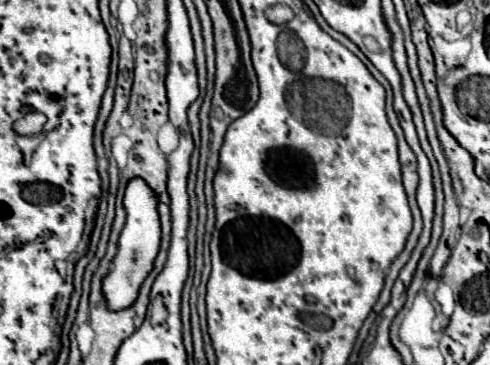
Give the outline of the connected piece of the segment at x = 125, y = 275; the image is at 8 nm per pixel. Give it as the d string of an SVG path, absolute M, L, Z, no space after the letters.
M131 178L125 188L123 208L127 212L127 220L123 232L119 236L117 254L113 258L113 268L105 274L101 292L109 310L125 310L137 298L137 290L145 282L145 276L153 270L153 262L159 254L159 214L157 214L157 198L153 190L143 178Z

